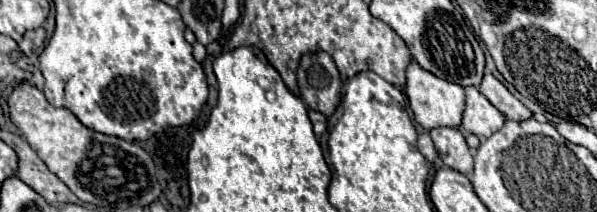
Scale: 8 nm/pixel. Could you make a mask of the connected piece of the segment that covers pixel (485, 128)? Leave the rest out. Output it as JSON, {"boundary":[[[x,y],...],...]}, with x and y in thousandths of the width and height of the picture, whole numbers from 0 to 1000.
{"boundary":[[[794,406],[781,415],[781,519],[774,557],[777,613],[804,651],[817,651],[844,594],[844,566],[844,538],[834,509],[827,509],[817,481],[817,462],[811,462]]]}

